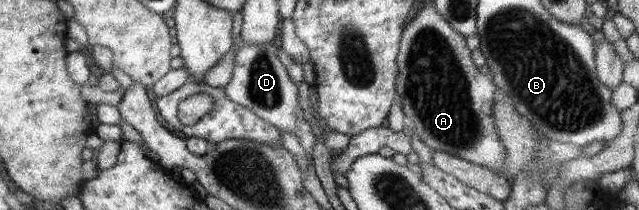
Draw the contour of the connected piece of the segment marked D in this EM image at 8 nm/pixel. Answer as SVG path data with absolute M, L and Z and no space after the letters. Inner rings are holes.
M271 44L237 46L233 55L233 72L224 86L226 98L253 112L261 120L273 125L277 130L295 133L297 120L295 108L298 104L297 86L291 82L283 63L277 58L277 48Z

